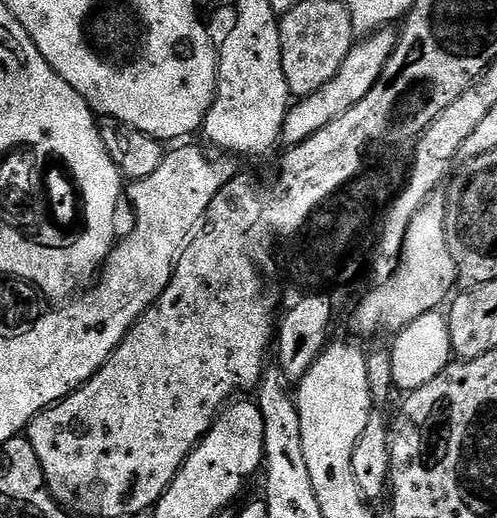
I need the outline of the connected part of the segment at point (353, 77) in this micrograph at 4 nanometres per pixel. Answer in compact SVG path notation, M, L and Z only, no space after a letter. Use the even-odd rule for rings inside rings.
M382 28L374 30L372 34L354 41L351 52L347 52L347 60L339 64L339 72L323 88L311 92L305 98L294 101L290 105L289 113L285 116L285 126L281 130L280 141L286 142L286 147L292 148L306 142L319 128L327 128L331 120L339 120L343 112L351 112L367 92L375 86L387 60L393 54L393 49L397 47L398 31L393 28Z

